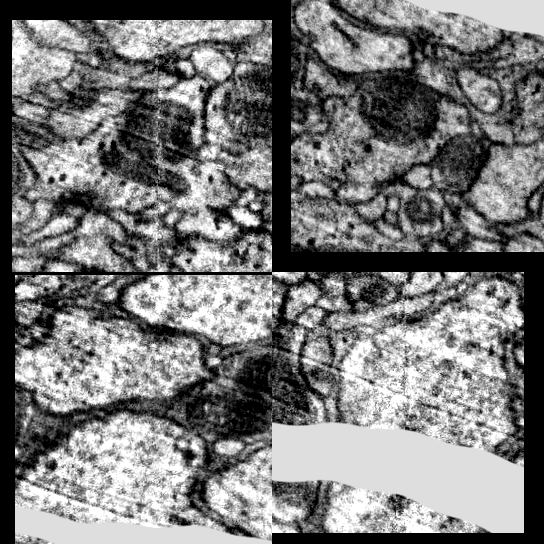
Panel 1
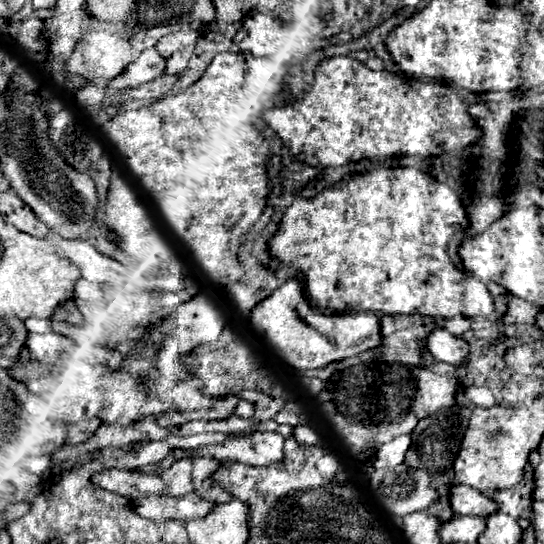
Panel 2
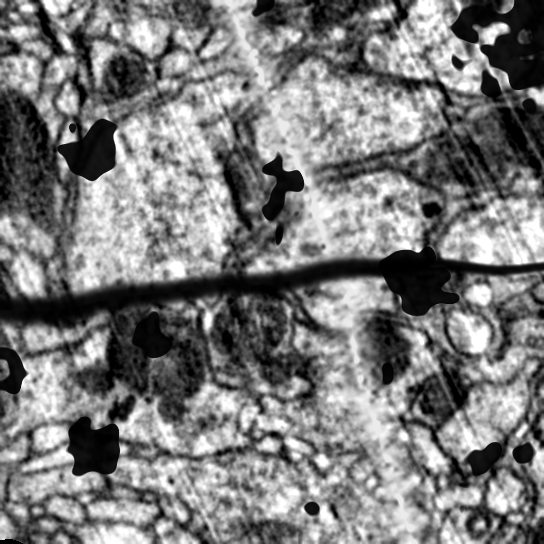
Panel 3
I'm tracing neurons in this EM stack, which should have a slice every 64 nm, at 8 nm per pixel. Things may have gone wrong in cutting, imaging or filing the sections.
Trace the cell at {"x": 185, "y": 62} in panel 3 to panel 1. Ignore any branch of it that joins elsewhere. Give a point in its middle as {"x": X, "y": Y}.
{"x": 425, "y": 280}

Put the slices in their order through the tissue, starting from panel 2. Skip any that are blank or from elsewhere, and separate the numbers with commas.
2, 1, 3

